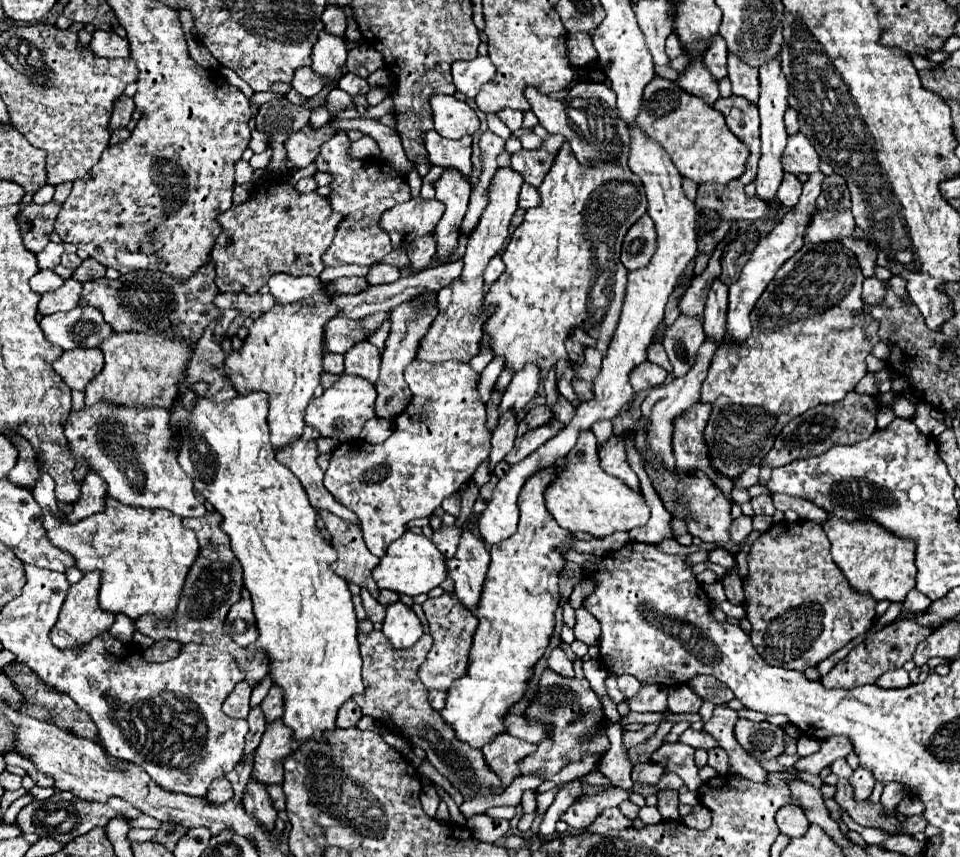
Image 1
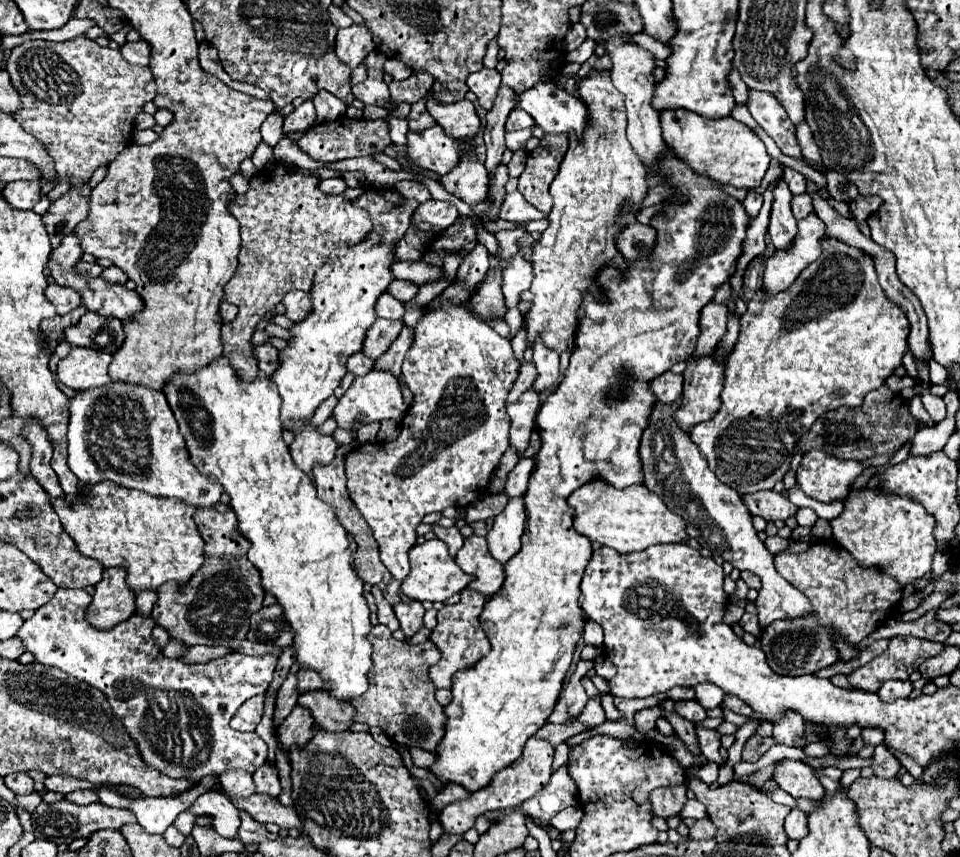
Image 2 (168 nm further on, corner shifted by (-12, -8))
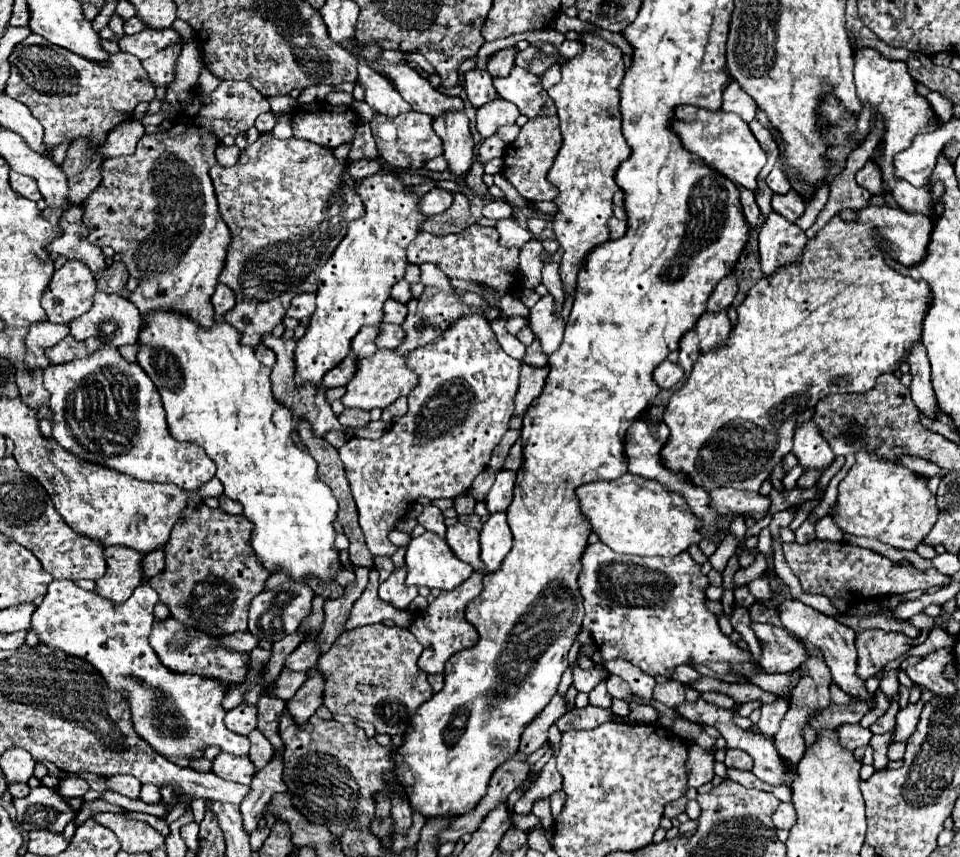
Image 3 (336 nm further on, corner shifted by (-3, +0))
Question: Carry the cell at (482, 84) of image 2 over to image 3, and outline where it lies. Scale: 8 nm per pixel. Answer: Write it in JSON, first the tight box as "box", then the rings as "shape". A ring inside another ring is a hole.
{"box":[464,70,498,108],"shape":[[[470,70],[466,74],[464,90],[468,94],[468,100],[472,106],[480,108],[486,102],[492,102],[498,98],[496,88],[492,86],[492,76],[486,70]]]}

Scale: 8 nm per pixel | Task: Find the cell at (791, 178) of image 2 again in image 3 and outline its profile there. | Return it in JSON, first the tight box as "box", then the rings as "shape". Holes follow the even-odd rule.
{"box":[766,164,792,194],"shape":[[[776,164],[774,168],[772,168],[772,172],[768,174],[768,178],[766,178],[766,184],[770,186],[770,190],[774,192],[774,194],[788,194],[792,188],[790,188],[790,182],[784,178],[784,172],[782,172],[782,168]]]}

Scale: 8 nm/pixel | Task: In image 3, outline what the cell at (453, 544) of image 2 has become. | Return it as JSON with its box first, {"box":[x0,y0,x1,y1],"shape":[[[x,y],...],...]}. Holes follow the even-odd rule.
{"box":[416,506,446,536],"shape":[[[424,506],[422,514],[416,518],[418,524],[422,524],[426,530],[430,532],[436,532],[438,536],[444,536],[446,534],[446,524],[444,524],[444,516],[442,516],[442,510],[436,508],[436,506]]]}

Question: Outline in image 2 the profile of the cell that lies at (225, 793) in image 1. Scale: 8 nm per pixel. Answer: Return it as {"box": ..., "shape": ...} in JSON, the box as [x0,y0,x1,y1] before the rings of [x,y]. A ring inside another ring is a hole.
{"box":[219,770,255,798],"shape":[[[227,770],[219,776],[219,782],[223,786],[223,790],[229,796],[241,796],[241,798],[249,798],[251,794],[255,794],[255,786],[251,780],[251,774],[247,774],[245,770]]]}

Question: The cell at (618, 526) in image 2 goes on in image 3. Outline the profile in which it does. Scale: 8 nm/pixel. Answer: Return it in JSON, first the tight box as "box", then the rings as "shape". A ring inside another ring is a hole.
{"box":[576,472,704,556],"shape":[[[626,472],[616,480],[582,484],[576,494],[580,498],[580,510],[590,520],[600,542],[618,554],[676,556],[686,552],[688,546],[700,544],[704,538],[698,532],[700,518],[688,510],[684,498],[680,498],[680,494],[672,494],[672,490],[650,478],[636,478],[636,474]]]}

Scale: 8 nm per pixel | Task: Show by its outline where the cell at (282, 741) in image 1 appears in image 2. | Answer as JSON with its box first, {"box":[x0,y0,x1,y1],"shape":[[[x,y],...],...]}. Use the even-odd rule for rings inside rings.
{"box":[277,704,315,754],"shape":[[[297,704],[293,712],[285,718],[285,722],[277,728],[277,738],[283,746],[283,752],[289,754],[291,746],[299,746],[299,748],[307,746],[309,740],[313,738],[313,730],[311,730],[313,724],[315,722],[313,722],[311,712]]]}

